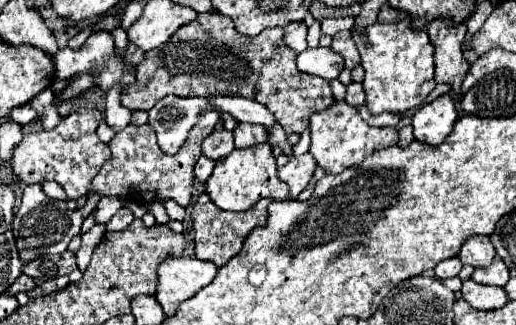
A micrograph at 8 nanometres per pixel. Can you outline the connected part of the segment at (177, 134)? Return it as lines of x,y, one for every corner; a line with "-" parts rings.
167,96
163,100
159,100
155,104
155,134
157,134
157,142
159,148
165,154
177,154
177,150
185,144
185,138
189,136
189,130
197,124
199,114
203,114
205,110
217,110
221,112
217,106
213,106
207,98
179,98
179,96

